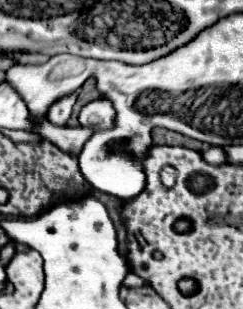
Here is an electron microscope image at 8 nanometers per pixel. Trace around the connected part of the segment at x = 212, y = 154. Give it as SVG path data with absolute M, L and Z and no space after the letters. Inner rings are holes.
M209 147L209 149L201 151L201 157L203 157L207 163L213 163L213 165L225 163L225 161L223 161L223 151L221 151L219 147Z

